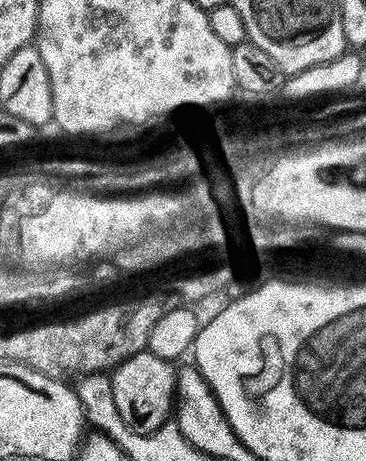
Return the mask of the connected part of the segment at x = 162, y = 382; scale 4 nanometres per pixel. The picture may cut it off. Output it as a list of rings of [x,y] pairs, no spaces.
[[[147,349],[116,366],[110,375],[114,405],[130,430],[147,433],[169,422],[176,398],[176,375],[177,368],[169,360]]]

